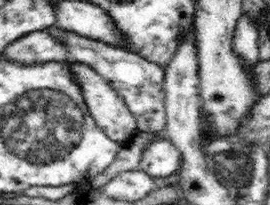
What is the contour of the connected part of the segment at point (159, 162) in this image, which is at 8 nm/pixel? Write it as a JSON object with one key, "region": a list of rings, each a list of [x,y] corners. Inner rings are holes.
{"region":[[[160,134],[160,139],[148,146],[138,169],[152,177],[170,177],[172,173],[178,172],[183,156],[170,139]]]}

